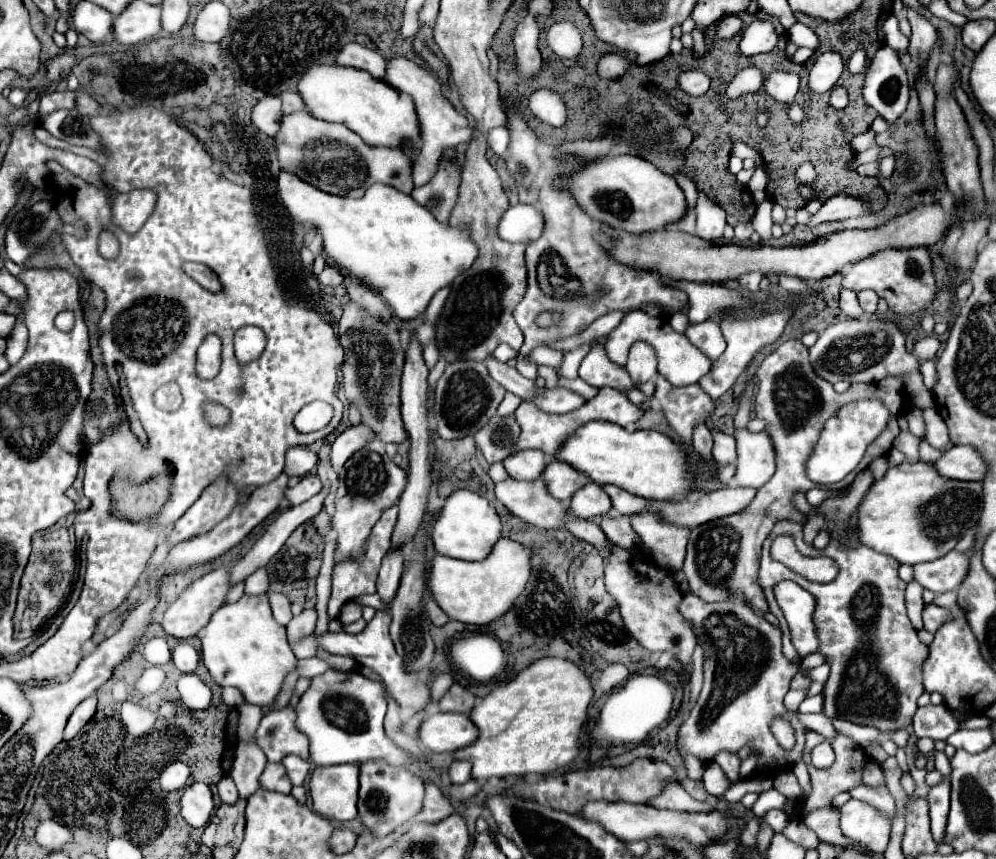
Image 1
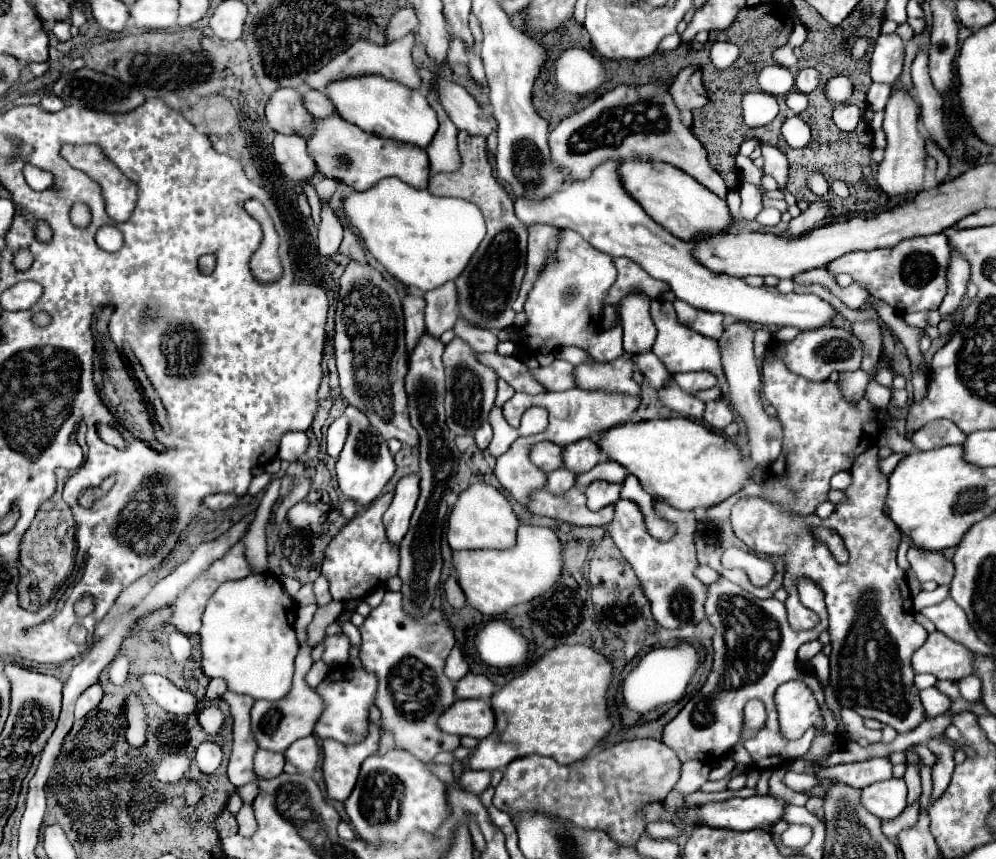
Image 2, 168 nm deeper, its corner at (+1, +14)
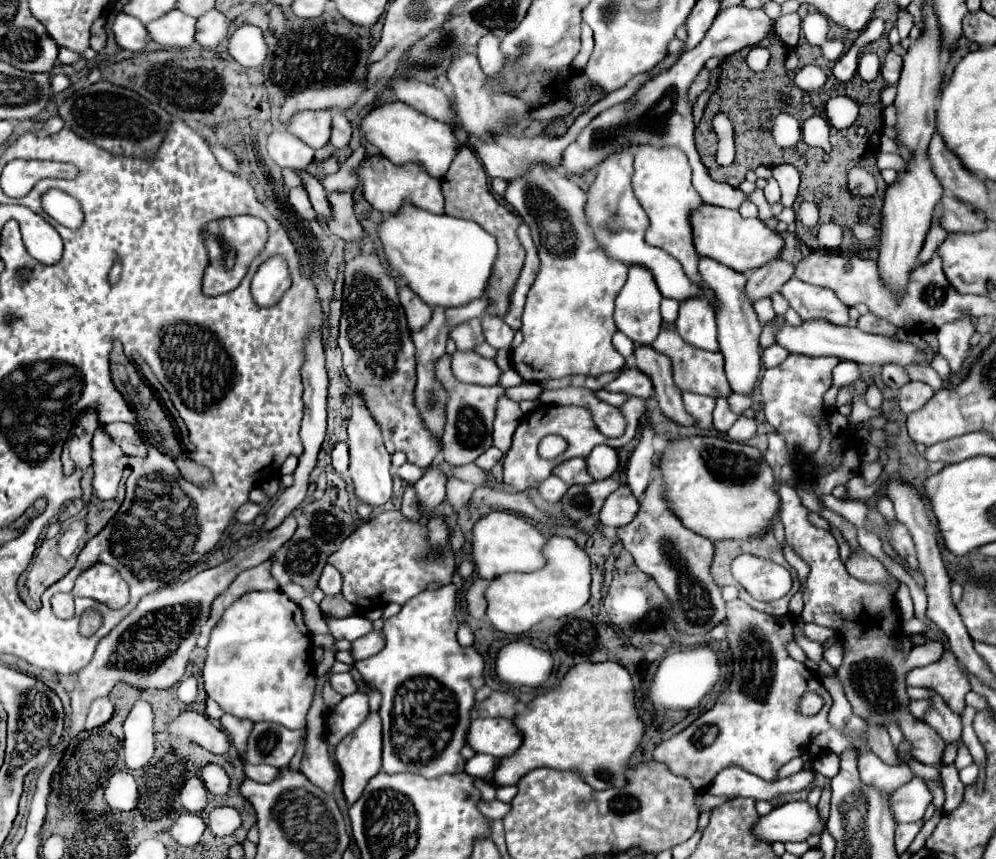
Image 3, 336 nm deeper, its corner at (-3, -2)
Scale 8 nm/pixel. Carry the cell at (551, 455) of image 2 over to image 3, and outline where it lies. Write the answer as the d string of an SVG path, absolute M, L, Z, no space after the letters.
M571 458L571 460L563 462L561 466L557 466L553 474L559 476L567 486L573 486L573 484L591 484L593 482L591 474L587 472L585 458Z

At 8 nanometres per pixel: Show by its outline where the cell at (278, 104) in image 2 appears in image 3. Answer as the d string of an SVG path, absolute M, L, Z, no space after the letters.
M305 110L291 118L287 132L299 136L311 148L323 148L331 136L331 110Z

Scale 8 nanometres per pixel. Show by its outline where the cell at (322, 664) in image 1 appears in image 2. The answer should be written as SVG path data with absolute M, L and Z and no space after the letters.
M337 634L337 636L327 636L323 640L325 650L321 660L331 666L331 664L345 664L347 662L347 650L349 650L349 638L345 634Z

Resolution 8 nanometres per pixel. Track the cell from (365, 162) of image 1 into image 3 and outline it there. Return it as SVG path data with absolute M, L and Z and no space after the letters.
M371 156L359 164L357 172L363 182L365 200L383 214L399 212L399 208L405 202L411 202L413 206L417 206L421 210L429 210L433 214L445 214L445 198L441 194L441 180L431 178L427 172L423 172L423 168L419 168L415 164L397 166L397 164L391 164L383 156Z

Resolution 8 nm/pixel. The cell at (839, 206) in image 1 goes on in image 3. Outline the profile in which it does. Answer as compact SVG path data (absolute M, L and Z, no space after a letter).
M783 258L753 270L747 280L747 298L751 300L751 304L761 298L769 298L773 292L781 290L781 286L793 276L793 272L793 264Z

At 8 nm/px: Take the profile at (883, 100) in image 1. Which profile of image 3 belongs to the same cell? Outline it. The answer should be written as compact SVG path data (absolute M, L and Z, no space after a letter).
M889 52L883 66L881 66L881 76L889 82L889 84L897 84L899 80L899 74L901 74L901 56L897 52Z

